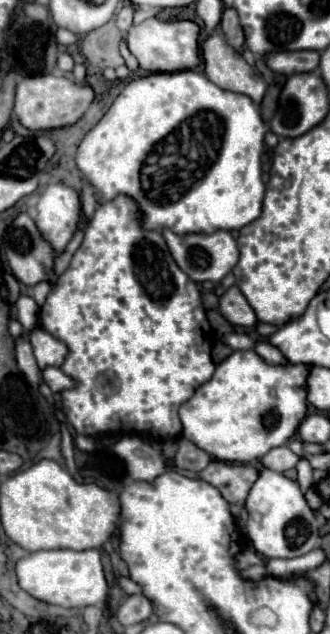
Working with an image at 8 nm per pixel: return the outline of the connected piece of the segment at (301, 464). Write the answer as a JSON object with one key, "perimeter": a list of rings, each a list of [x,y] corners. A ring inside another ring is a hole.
{"perimeter":[[[301,459],[296,465],[297,480],[303,493],[313,484],[313,469],[308,460]]]}

